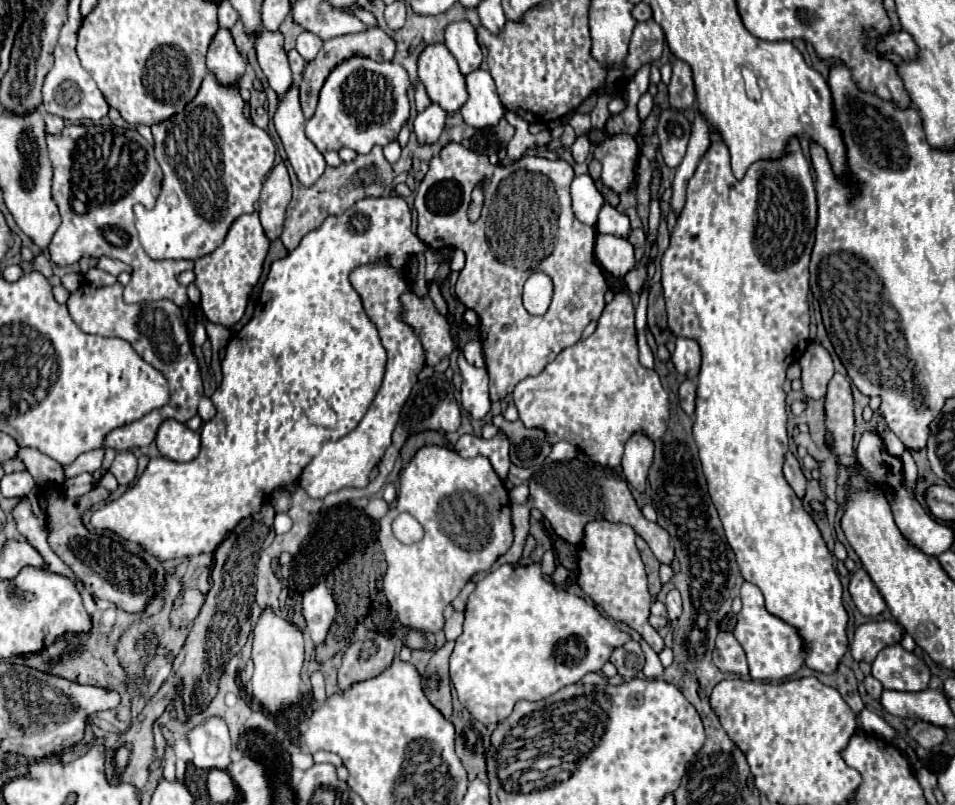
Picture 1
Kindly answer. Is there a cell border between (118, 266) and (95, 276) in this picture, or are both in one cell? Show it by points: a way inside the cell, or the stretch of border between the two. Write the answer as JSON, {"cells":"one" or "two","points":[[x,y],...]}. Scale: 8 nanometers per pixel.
{"cells":"two","points":[[97,266],[100,269],[103,269],[104,271],[107,271],[108,273],[117,276]]}

